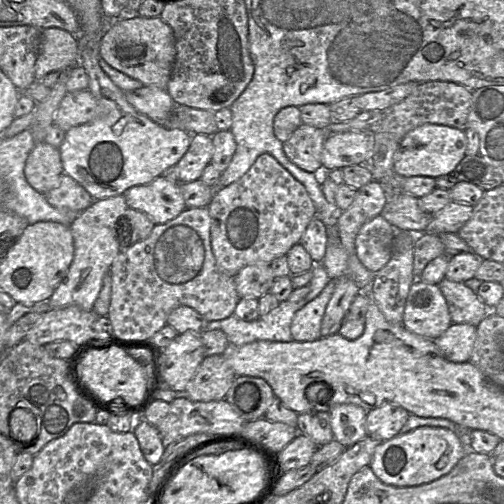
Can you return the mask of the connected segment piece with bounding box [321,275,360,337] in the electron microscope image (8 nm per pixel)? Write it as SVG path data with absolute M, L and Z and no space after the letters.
M343 275L335 279L335 288L321 323L322 337L338 333L350 305L359 292L358 286L350 276Z

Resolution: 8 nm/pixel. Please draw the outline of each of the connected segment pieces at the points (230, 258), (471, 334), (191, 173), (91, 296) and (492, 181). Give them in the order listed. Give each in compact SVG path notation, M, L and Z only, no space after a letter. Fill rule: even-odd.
M269 153L258 156L250 169L237 181L215 189L209 206L211 216L211 245L218 269L234 276L246 265L270 264L279 256L286 256L298 244L308 224L316 216L316 207L305 186Z
M451 323L448 329L434 339L442 354L451 362L470 361L476 339L476 327L467 323Z
M191 135L191 143L187 152L176 164L179 183L188 183L200 179L205 167L212 160L214 152L212 136Z
M123 194L95 200L73 221L70 228L74 239L74 259L65 278L49 298L49 305L52 308L77 305L84 310L93 310L104 278L121 251L124 217L128 208Z
M478 154L465 155L451 172L435 178L436 187L446 190L459 182L469 182L483 191L503 184L501 176Z

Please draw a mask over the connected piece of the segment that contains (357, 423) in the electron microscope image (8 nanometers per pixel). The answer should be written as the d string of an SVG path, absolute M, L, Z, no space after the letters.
M338 404L330 411L334 439L345 448L351 447L367 435L367 411L355 404Z

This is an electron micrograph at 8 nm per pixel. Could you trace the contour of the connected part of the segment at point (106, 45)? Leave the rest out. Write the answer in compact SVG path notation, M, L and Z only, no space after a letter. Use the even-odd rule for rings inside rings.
M125 13L111 22L100 43L100 57L114 69L139 80L144 86L166 89L176 58L175 37L160 17Z

